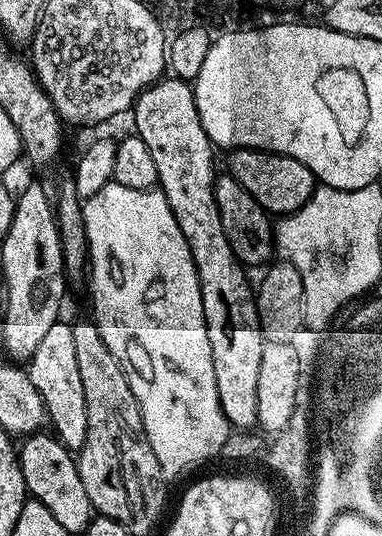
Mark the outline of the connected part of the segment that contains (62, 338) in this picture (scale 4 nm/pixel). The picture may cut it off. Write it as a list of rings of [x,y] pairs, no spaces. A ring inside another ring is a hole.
[[[57,322],[38,342],[26,371],[34,390],[42,394],[42,402],[48,411],[48,424],[57,440],[69,450],[78,450],[86,442],[86,394],[82,394],[82,378],[78,375],[78,361],[74,350],[72,324]]]

